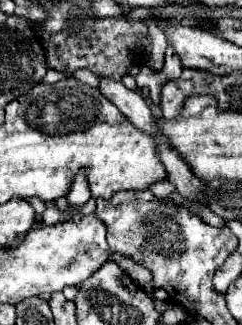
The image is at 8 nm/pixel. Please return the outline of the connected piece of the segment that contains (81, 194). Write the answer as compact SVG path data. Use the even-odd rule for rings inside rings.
M79 173L79 175L75 177L75 183L73 183L71 193L67 195L67 201L73 203L73 205L83 205L83 203L89 201L89 197L91 197L91 193L89 193L89 187L87 187L87 181L85 181L85 175Z

